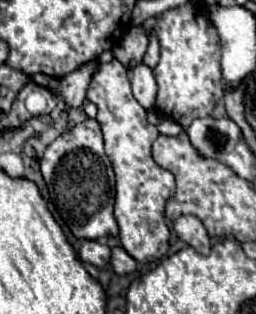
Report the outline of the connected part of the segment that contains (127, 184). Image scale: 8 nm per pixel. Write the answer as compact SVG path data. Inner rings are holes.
M117 59L101 63L99 73L95 73L91 79L87 99L99 109L97 121L103 131L105 153L111 157L115 171L115 217L121 229L121 245L133 259L149 263L161 259L169 249L165 203L175 193L175 177L159 167L151 157L151 145L159 137L159 131L147 121L145 109L135 101L127 72Z

